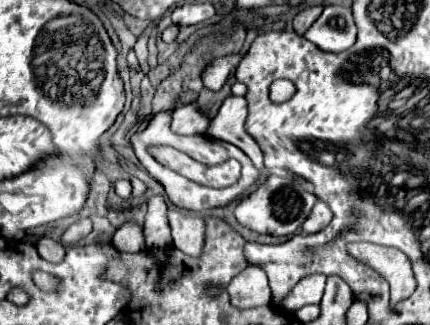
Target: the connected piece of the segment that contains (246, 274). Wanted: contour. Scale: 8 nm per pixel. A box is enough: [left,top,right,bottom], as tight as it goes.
[226,265,270,309]

